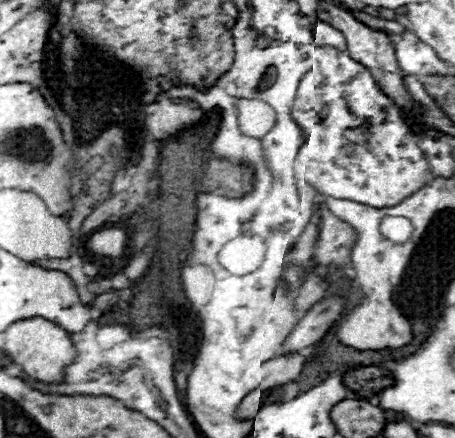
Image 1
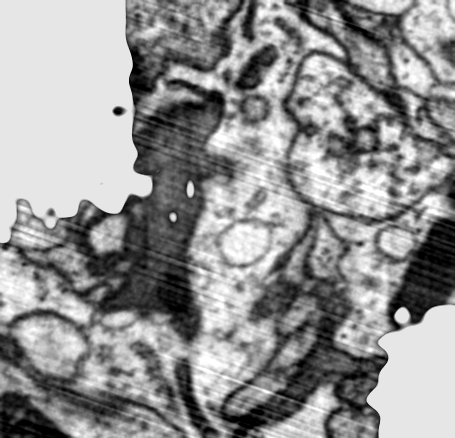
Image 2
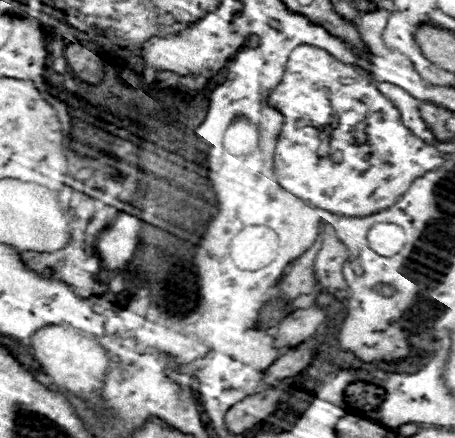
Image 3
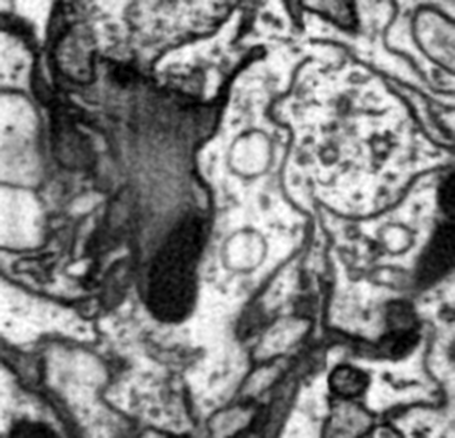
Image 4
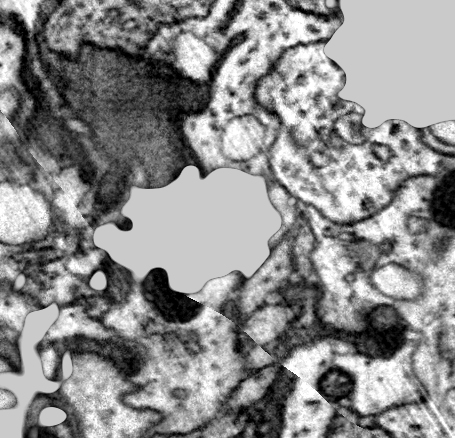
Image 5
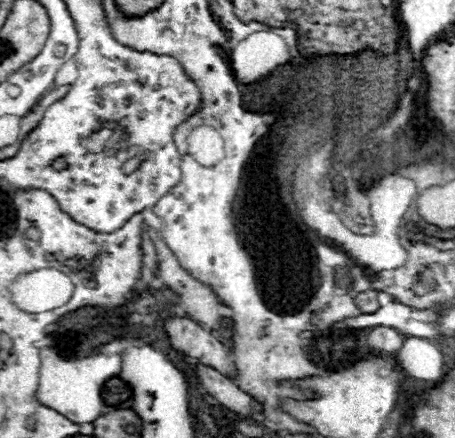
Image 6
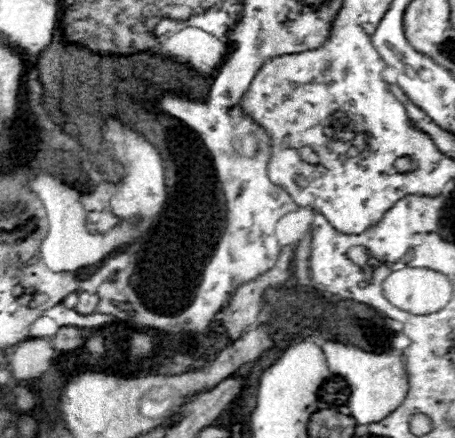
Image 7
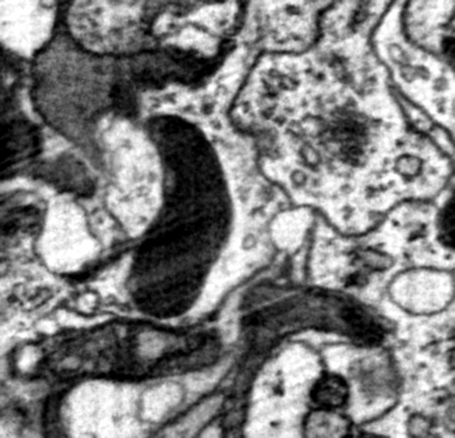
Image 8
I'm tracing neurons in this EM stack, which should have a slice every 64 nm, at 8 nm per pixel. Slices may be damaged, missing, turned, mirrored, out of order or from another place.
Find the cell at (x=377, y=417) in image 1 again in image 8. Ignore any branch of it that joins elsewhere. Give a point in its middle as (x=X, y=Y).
(x=325, y=431)

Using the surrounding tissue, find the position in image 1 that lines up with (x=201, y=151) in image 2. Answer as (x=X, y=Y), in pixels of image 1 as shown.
(x=200, y=162)

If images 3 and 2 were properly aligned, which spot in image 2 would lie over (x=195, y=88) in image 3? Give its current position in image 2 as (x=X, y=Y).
(x=205, y=94)

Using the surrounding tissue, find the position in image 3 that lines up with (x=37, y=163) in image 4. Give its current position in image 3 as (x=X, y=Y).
(x=46, y=160)

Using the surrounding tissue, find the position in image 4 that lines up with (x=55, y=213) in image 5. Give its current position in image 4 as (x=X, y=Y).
(x=48, y=215)

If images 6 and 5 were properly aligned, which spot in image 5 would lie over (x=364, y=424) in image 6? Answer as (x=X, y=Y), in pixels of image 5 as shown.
(x=98, y=431)

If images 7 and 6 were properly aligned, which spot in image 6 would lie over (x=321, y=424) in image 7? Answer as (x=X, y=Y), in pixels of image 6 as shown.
(x=133, y=424)

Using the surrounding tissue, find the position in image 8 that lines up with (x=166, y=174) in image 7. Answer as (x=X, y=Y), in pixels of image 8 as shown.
(x=166, y=174)

